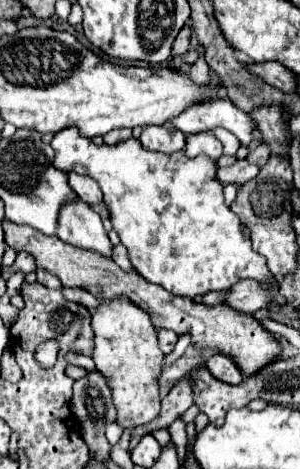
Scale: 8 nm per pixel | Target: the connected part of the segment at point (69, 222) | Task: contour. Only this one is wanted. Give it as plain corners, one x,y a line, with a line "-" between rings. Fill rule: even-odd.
77,197
61,207
55,235
65,243
93,249
105,257
111,257
111,241
103,229
101,217

